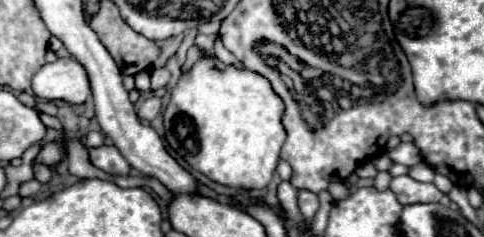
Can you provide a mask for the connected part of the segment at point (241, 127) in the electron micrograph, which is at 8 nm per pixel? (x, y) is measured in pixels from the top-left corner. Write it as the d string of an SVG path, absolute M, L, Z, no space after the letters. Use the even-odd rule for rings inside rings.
M212 53L202 55L194 65L182 71L176 87L172 89L170 103L164 111L164 127L168 145L182 155L192 169L202 171L210 179L238 189L262 189L270 183L274 169L278 165L280 149L286 141L286 129L282 125L284 103L274 93L270 81L248 69L226 65L226 69L216 67L216 59Z

